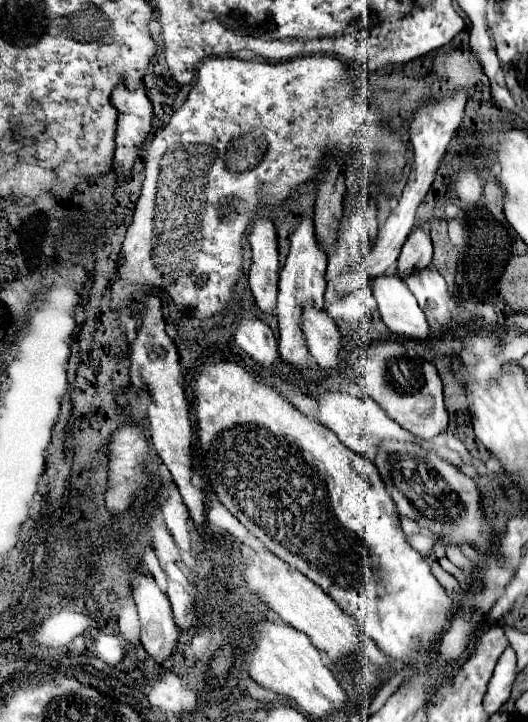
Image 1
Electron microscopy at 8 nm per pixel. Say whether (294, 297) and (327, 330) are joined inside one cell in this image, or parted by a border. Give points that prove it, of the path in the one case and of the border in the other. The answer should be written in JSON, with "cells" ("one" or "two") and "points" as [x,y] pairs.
{"cells":"two","points":[[310,358],[308,347],[306,346],[300,328],[301,313],[304,304],[307,301],[313,302],[319,309],[326,308]]}

